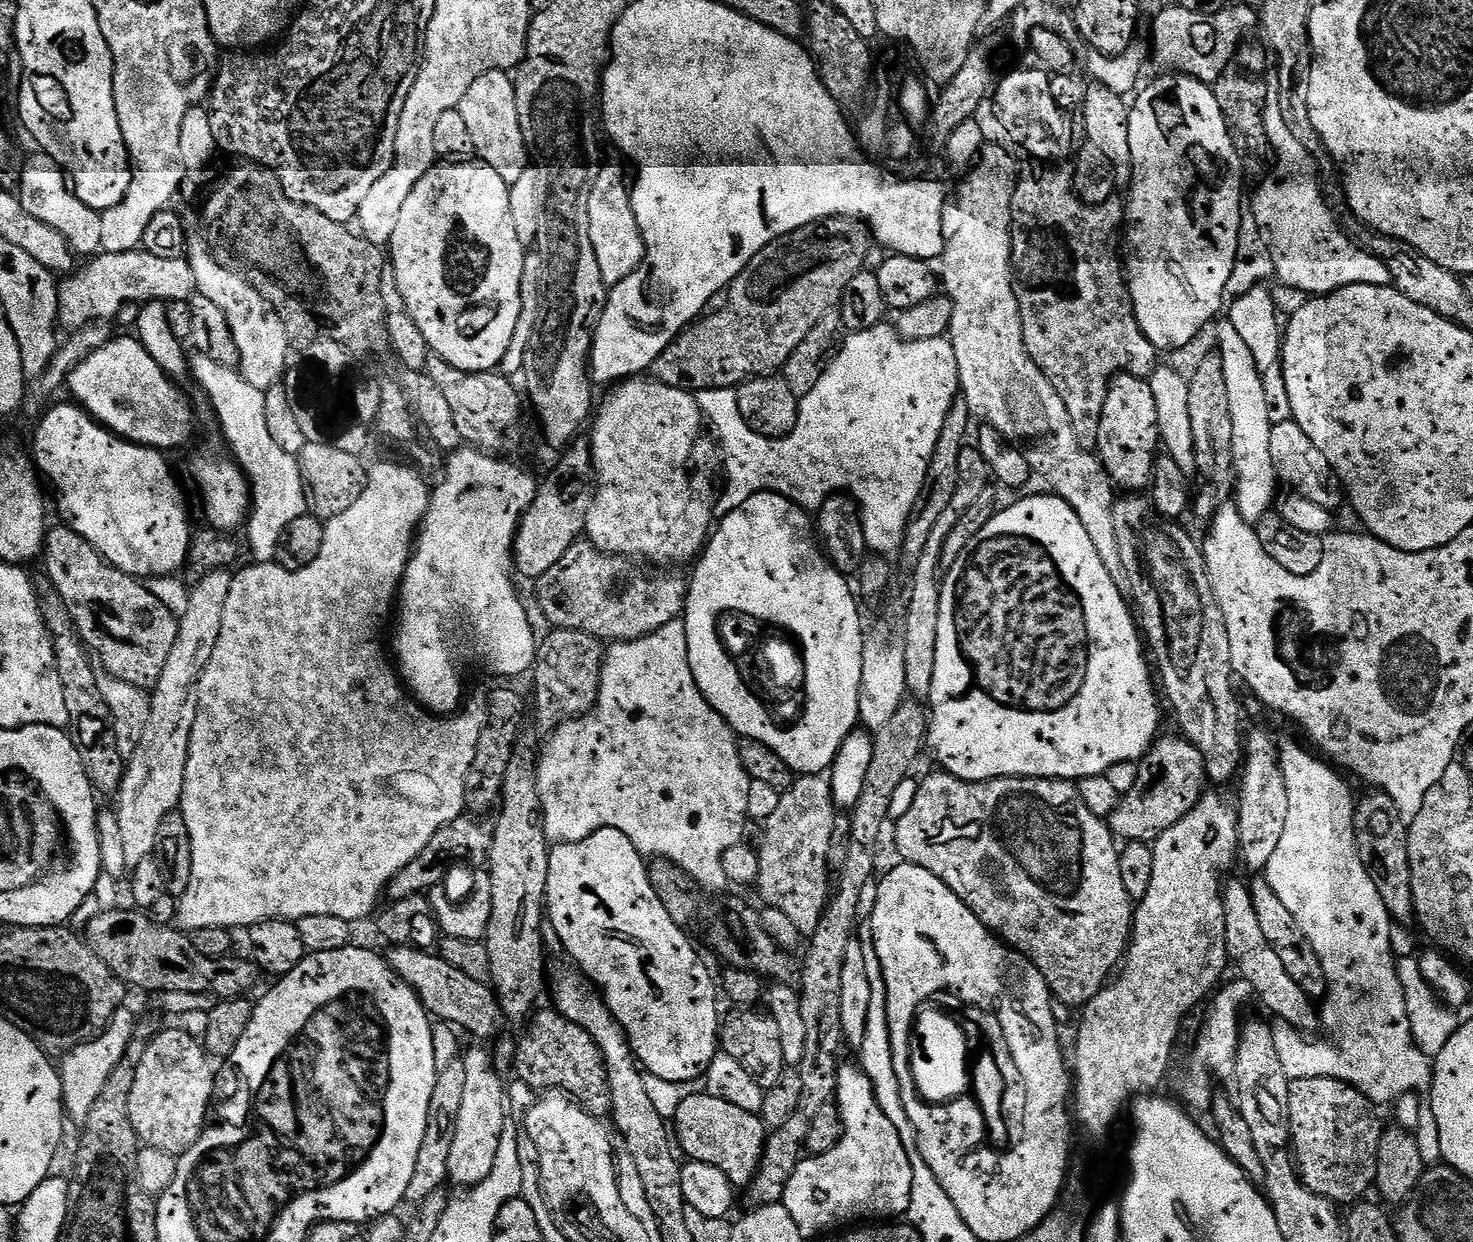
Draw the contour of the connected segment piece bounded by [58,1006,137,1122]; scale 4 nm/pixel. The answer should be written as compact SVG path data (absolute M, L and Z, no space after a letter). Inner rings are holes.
M122 1006L113 1014L112 1021L99 1036L63 1053L61 1060L64 1061L59 1061L58 1071L64 1095L64 1111L69 1121L82 1122L86 1114L90 1114L98 1094L102 1094L103 1088L106 1087L106 1081L110 1079L114 1066L118 1066L118 1062L122 1062L122 1054L126 1054L126 1046L132 1040L136 1021L137 1017L132 1016L128 1006Z

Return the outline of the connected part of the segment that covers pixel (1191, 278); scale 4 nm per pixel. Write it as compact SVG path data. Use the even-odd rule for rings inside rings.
M1167 75L1158 77L1149 88L1141 87L1140 97L1128 114L1130 168L1136 171L1137 184L1132 188L1132 197L1126 200L1128 293L1138 326L1161 353L1186 347L1212 319L1217 319L1216 311L1220 299L1225 299L1238 250L1242 197L1241 173L1234 163L1232 143L1215 91L1194 76Z

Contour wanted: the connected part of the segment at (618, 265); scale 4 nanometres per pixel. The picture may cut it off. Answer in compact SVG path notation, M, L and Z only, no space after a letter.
M601 163L592 179L590 194L590 243L594 246L594 258L598 258L598 270L602 270L605 285L622 282L644 260L644 239L638 226L638 218L632 205L630 180L624 177L620 164Z

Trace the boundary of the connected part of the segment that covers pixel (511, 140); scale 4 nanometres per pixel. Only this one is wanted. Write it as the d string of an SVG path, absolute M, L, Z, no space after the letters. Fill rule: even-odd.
M489 70L466 90L460 103L460 113L466 122L466 130L470 130L472 148L483 163L489 164L502 178L509 182L521 179L524 172L524 139L522 126L518 118L518 102L516 101L516 85L513 77L504 70Z

